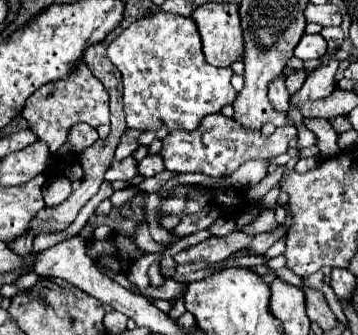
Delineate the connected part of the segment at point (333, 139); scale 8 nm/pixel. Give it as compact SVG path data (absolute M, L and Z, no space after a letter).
M305 119L303 123L307 129L311 129L317 135L317 139L319 139L317 147L321 149L321 155L325 159L341 153L341 149L337 147L337 133L329 119Z

